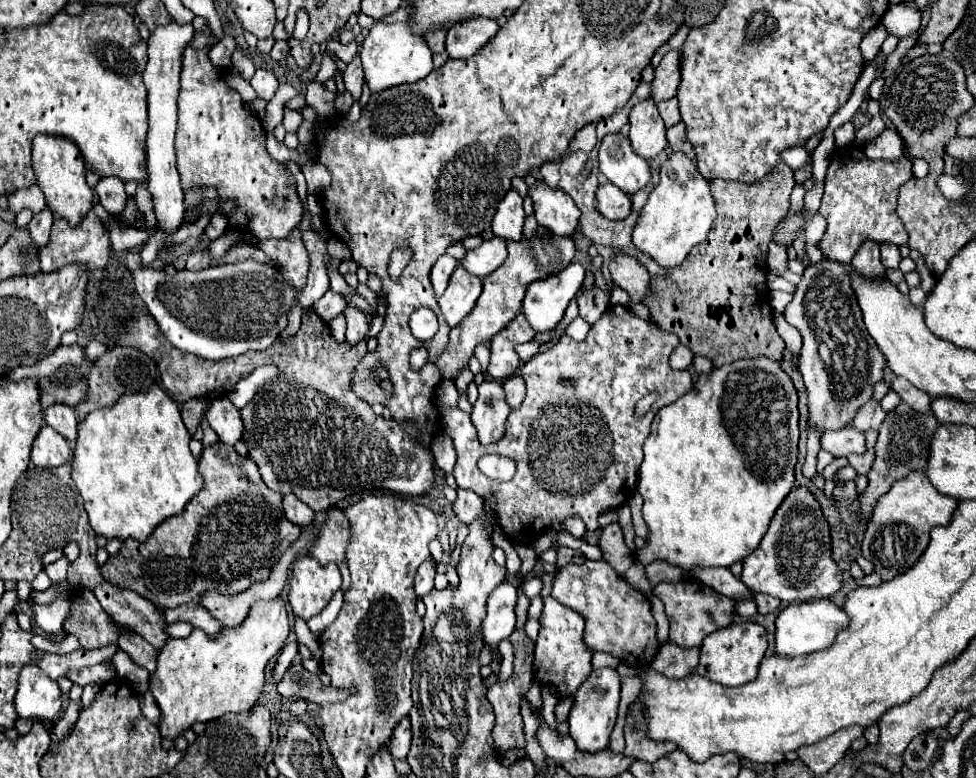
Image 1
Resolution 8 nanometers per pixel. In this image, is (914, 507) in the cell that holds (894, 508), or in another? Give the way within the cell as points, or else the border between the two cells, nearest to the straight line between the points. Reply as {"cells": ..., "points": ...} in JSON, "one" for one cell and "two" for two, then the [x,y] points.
{"cells":"one","points":[[904,507]]}

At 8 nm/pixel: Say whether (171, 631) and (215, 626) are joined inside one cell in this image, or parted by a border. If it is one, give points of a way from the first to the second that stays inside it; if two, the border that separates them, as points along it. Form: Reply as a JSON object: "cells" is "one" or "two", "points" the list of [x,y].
{"cells":"two","points":[[167,624],[183,621],[191,623],[195,628]]}

